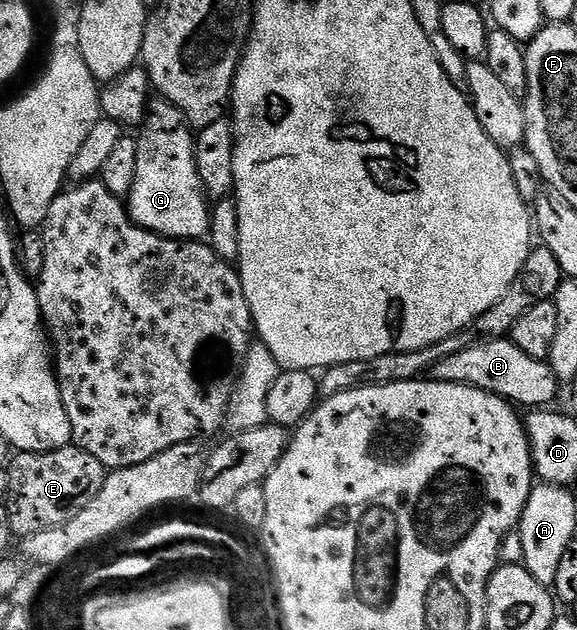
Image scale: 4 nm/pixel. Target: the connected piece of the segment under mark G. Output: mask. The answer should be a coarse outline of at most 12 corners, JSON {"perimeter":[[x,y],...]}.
{"perimeter":[[153,97],[128,215],[163,238],[212,223],[184,113]]}

